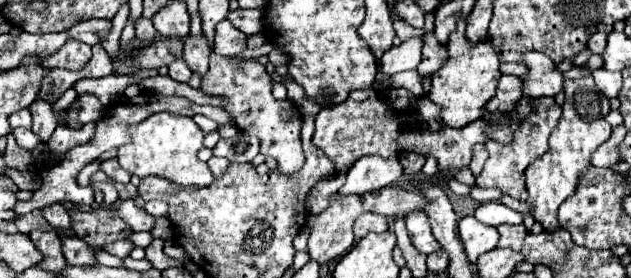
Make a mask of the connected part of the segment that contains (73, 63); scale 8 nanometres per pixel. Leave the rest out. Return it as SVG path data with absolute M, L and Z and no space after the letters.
M66 40L64 46L52 56L44 58L42 68L64 68L64 70L82 70L92 58L92 50L88 44Z

